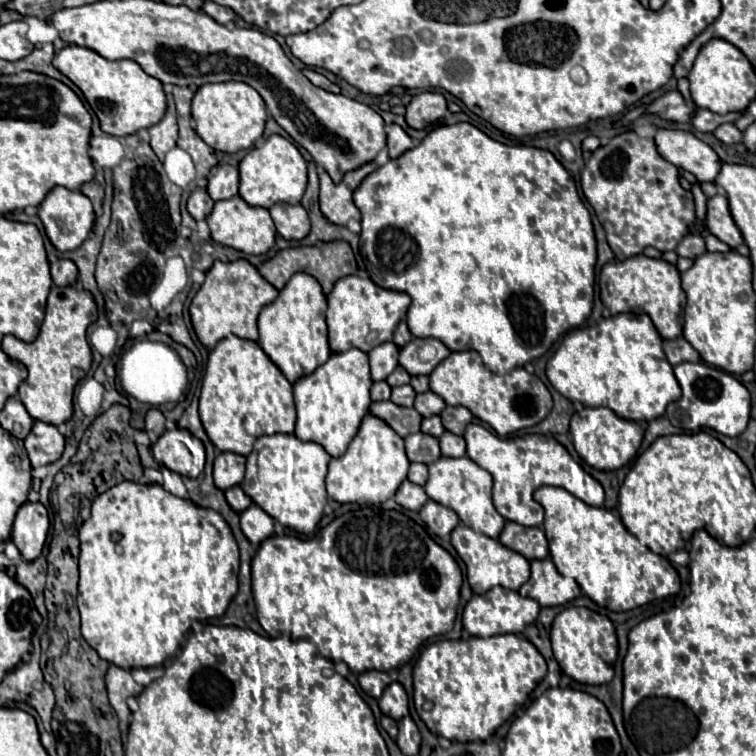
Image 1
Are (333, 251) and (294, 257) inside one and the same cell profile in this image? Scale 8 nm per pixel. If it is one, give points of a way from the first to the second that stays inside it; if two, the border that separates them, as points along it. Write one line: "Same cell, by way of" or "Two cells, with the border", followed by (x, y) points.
Same cell, by way of (333, 258)

